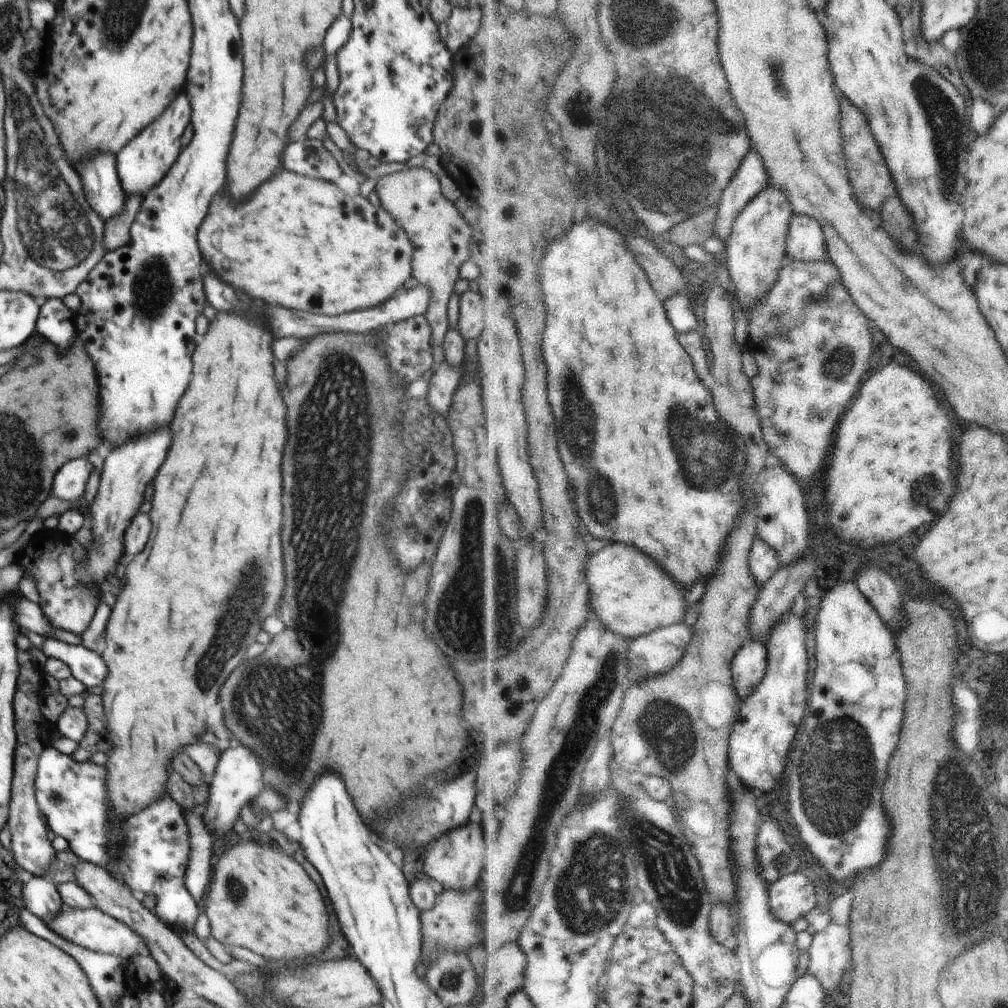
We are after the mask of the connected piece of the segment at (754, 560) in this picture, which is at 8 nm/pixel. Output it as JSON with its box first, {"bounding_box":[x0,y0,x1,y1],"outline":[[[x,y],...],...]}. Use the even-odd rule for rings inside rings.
{"bounding_box":[751,536,782,590],"outline":[[[759,536],[751,552],[751,565],[752,572],[755,572],[756,580],[760,585],[760,590],[764,590],[768,586],[768,582],[778,574],[778,570],[782,567],[778,552]]]}

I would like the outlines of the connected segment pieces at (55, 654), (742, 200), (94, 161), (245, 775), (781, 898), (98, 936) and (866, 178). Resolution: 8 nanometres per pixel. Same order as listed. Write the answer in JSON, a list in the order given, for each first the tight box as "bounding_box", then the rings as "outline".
[{"bounding_box":[40,638,108,688],"outline":[[[44,638],[40,650],[48,658],[61,660],[70,668],[72,676],[84,684],[86,688],[96,688],[108,676],[108,666],[96,652],[88,650],[83,645],[69,643],[50,638]]]},{"bounding_box":[714,148,770,247],"outline":[[[754,148],[724,193],[720,205],[714,236],[722,240],[726,247],[742,212],[748,208],[750,202],[754,202],[766,190],[768,184],[770,184],[770,174],[766,170],[764,156]]]},{"bounding_box":[76,154,126,222],"outline":[[[92,154],[86,162],[76,162],[76,172],[82,178],[82,188],[88,205],[108,222],[124,212],[126,193],[116,174],[116,160],[112,154]]]},{"bounding_box":[200,745,264,839],"outline":[[[232,745],[221,755],[209,785],[209,798],[200,813],[206,830],[215,839],[226,839],[233,834],[234,824],[242,808],[250,805],[264,786],[264,768],[255,752],[244,745]]]},{"bounding_box":[771,872,818,925],"outline":[[[797,872],[771,886],[772,912],[776,920],[793,925],[818,905],[818,892],[806,873]]]},{"bounding_box":[47,908,144,958],"outline":[[[64,908],[60,914],[52,916],[52,920],[48,920],[47,927],[56,932],[58,936],[66,938],[66,940],[70,940],[70,942],[74,942],[78,946],[84,946],[84,948],[90,948],[90,950],[96,950],[96,952],[116,954],[116,956],[122,956],[122,958],[132,958],[144,946],[144,940],[136,932],[132,932],[126,924],[106,916],[98,908],[92,908],[92,910]]]},{"bounding_box":[844,100,894,208],"outline":[[[844,100],[844,144],[848,148],[848,164],[852,168],[852,184],[860,196],[860,200],[870,206],[870,208],[882,208],[888,200],[890,186],[894,182],[892,172],[888,168],[888,162],[882,154],[882,148],[872,132],[872,126],[866,118],[866,114],[852,102],[852,100]]]}]

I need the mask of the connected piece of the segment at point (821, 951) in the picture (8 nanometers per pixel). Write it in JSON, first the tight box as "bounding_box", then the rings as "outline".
{"bounding_box":[807,920,854,996],"outline":[[[832,920],[823,933],[814,935],[813,943],[808,952],[810,965],[807,972],[816,974],[822,980],[822,984],[826,988],[826,994],[830,992],[830,996],[832,996],[834,992],[838,992],[838,988],[842,984],[846,964],[852,960],[852,952],[854,952],[852,950],[852,928],[850,926],[840,926],[839,922]]]}

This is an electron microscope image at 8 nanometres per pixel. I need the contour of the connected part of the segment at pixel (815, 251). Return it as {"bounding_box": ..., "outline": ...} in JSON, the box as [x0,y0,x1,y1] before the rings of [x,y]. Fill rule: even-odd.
{"bounding_box":[788,216,828,262],"outline":[[[795,216],[788,236],[788,259],[802,262],[828,260],[826,234],[820,220],[812,216]]]}

